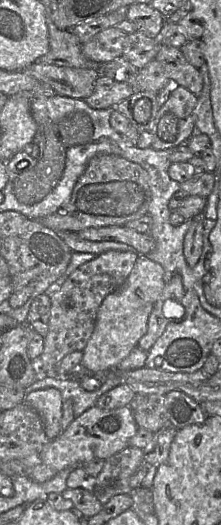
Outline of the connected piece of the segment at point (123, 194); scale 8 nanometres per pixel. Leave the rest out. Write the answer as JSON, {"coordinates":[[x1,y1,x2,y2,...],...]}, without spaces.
{"coordinates":[[99,154,87,164,66,207,39,221,53,231,79,232,87,228,125,226,148,214,151,192,148,174,141,165,113,154]]}

